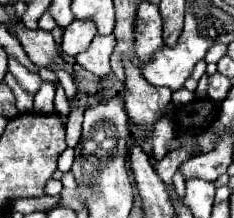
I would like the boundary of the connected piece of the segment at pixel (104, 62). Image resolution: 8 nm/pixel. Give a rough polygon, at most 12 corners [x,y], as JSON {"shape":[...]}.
{"shape":[[95,36],[75,60],[95,76],[111,72],[115,36]]}

